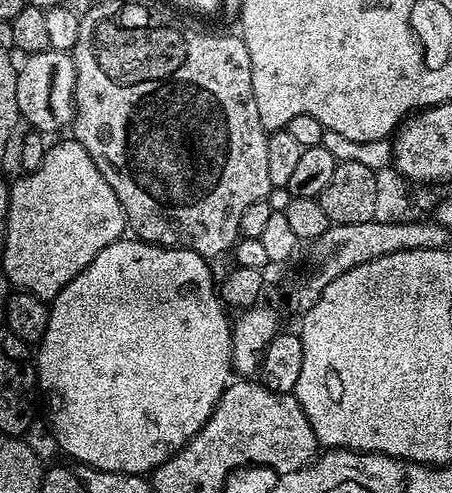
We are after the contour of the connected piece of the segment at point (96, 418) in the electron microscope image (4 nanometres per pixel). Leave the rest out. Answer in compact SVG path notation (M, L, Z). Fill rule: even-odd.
M132 236L121 237L119 242L110 244L106 248L102 248L102 252L98 252L98 256L94 256L94 260L90 260L90 264L86 264L86 268L82 268L82 272L78 272L78 276L74 276L74 280L70 280L70 284L66 284L66 288L62 288L62 292L58 292L56 298L51 299L48 306L48 323L46 324L46 332L41 336L36 354L36 362L34 361L34 369L36 371L36 380L39 389L42 391L42 398L48 401L48 418L52 421L52 434L56 437L56 442L73 458L73 463L82 466L93 466L94 468L102 468L106 472L134 472L135 474L147 475L149 472L161 466L163 462L170 456L174 456L183 448L186 443L196 435L202 428L202 424L206 424L206 420L210 420L210 416L214 412L214 408L218 404L218 400L224 394L230 379L233 377L232 369L232 322L228 318L229 311L223 302L220 301L217 283L212 282L212 270L209 259L203 258L198 252L190 252L189 250L177 250L171 246L153 246L150 242L141 242Z

